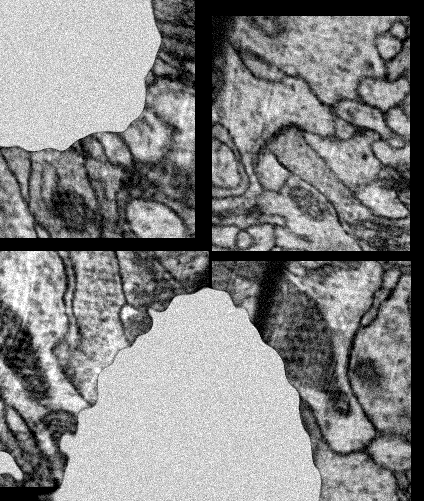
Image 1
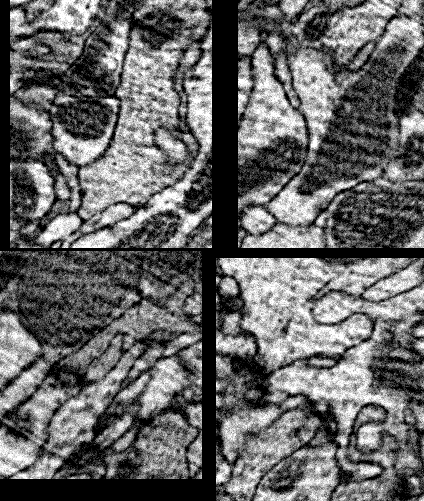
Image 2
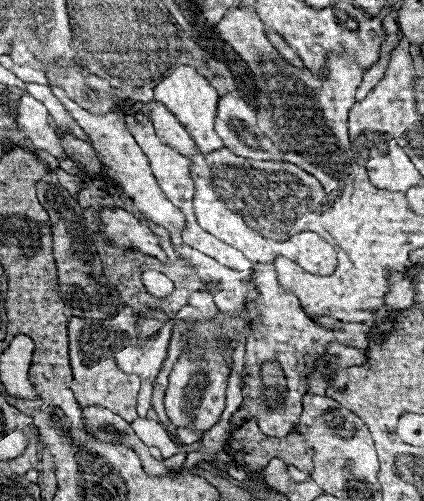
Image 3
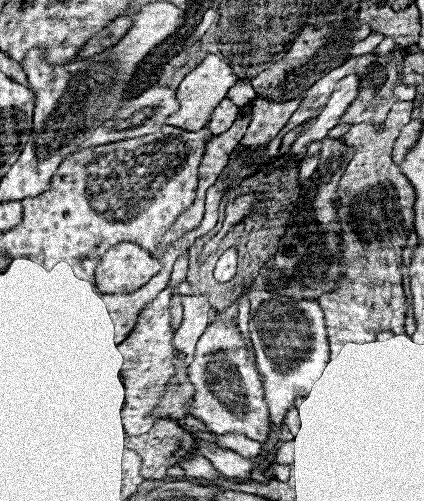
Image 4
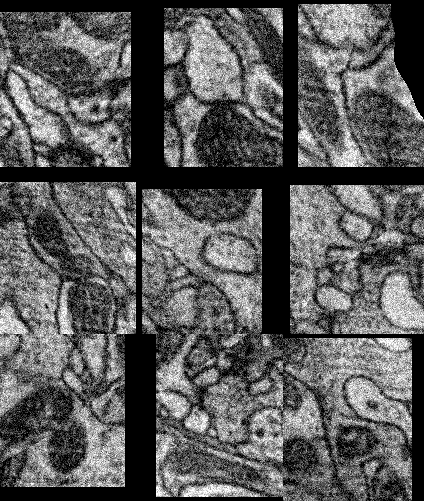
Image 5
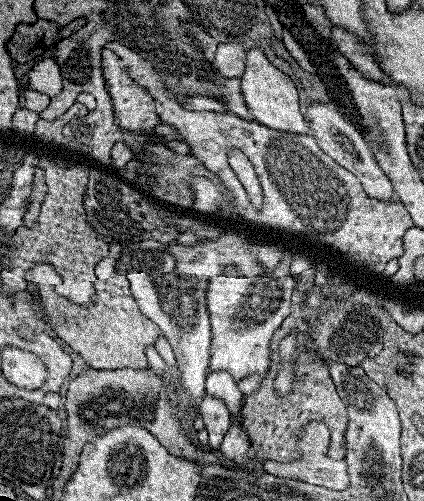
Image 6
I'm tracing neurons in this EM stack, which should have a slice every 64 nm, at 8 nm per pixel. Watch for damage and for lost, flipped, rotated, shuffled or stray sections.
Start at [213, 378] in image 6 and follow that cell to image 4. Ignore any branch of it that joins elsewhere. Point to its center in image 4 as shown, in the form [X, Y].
[242, 446]

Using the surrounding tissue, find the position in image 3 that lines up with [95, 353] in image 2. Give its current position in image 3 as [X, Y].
[99, 95]

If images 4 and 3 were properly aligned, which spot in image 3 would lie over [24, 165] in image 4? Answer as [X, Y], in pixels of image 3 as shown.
[397, 157]

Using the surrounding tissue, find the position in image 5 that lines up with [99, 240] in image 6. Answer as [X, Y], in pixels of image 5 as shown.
[53, 282]

